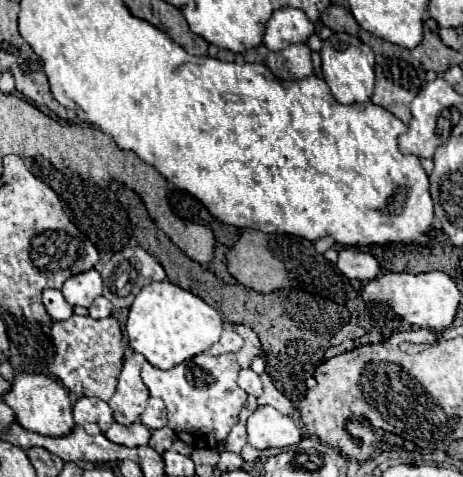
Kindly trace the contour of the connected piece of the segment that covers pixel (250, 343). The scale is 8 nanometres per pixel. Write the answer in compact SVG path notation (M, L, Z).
M235 325L233 329L245 339L245 345L243 345L243 347L239 349L239 353L237 353L237 361L239 361L239 365L241 365L243 369L249 369L249 367L251 367L251 361L253 361L255 355L259 355L259 351L261 351L259 339L257 339L257 335L255 335L249 327L245 327L245 325Z

